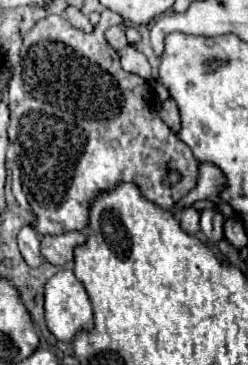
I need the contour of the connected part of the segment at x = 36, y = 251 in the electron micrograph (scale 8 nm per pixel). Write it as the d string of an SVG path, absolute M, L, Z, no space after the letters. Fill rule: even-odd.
M24 225L18 233L18 247L20 247L20 253L22 257L26 259L26 263L30 267L38 267L42 265L44 257L40 253L40 239L38 239L38 233L34 231L34 227L28 227Z

